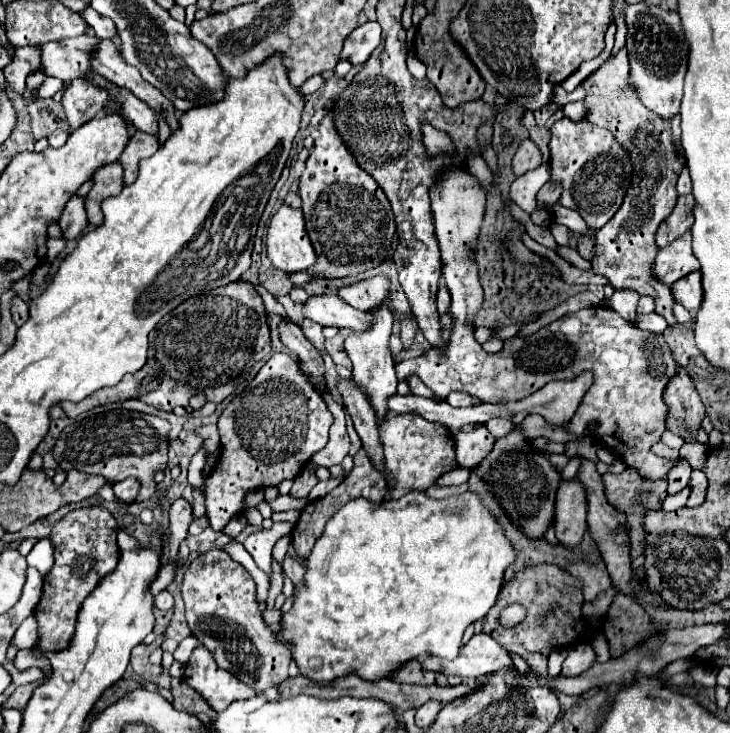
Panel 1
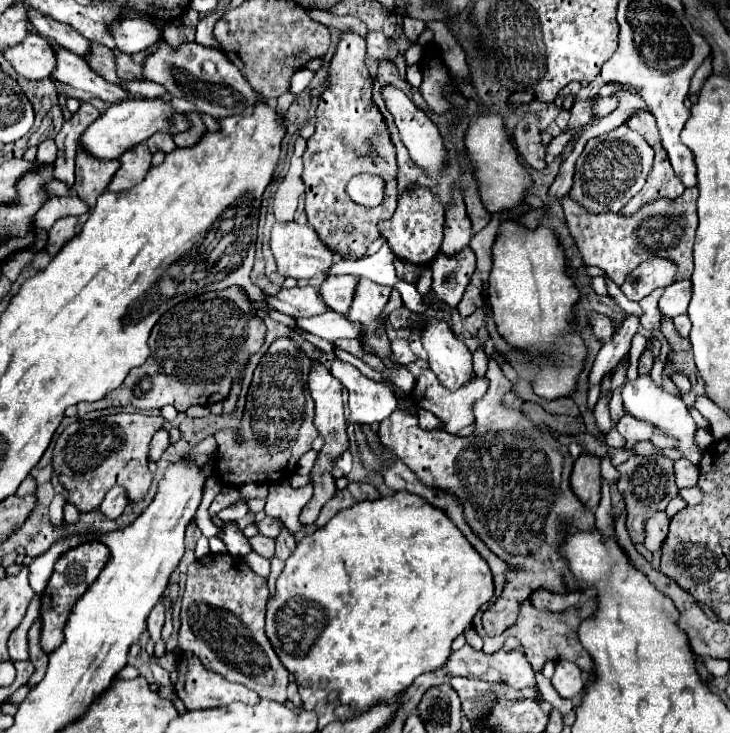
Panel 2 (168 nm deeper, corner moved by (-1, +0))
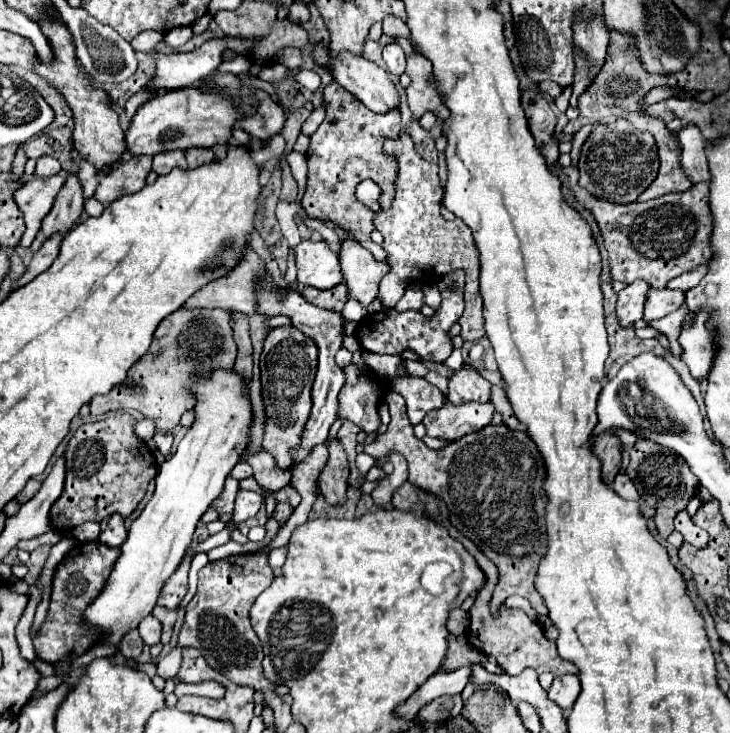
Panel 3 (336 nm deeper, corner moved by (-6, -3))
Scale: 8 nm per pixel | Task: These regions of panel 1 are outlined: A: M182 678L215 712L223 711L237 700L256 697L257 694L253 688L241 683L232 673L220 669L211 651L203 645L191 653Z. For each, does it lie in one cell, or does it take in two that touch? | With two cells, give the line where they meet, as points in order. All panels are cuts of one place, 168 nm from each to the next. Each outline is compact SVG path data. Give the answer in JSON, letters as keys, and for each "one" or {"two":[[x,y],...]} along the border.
{"A":"one"}

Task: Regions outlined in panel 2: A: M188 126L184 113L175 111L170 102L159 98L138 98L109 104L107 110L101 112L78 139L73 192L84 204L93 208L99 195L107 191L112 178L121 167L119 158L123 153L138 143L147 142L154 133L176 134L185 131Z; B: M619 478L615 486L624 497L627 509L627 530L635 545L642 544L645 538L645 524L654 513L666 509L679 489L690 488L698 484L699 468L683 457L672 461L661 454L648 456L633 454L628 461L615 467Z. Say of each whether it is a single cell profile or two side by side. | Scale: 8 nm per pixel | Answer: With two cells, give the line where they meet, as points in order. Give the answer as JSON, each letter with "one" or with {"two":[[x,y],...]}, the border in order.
{"A":{"two":[[78,148],[81,148],[95,158],[118,160]]},"B":{"two":[[673,461],[674,481],[679,488]]}}

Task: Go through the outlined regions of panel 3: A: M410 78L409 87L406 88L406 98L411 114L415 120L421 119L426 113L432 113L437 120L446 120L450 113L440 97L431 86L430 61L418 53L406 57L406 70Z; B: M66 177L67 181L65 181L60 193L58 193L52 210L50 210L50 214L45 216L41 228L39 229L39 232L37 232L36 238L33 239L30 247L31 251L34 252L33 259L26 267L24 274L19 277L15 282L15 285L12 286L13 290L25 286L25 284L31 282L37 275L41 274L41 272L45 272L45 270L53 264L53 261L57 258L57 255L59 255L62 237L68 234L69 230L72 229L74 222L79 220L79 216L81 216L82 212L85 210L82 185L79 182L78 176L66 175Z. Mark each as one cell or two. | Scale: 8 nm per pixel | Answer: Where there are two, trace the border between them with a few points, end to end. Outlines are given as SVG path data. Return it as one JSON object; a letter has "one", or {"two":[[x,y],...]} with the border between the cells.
{"A":"one","B":{"two":[[61,237],[57,235],[51,236],[34,252]]}}

